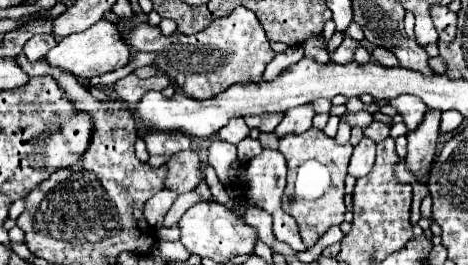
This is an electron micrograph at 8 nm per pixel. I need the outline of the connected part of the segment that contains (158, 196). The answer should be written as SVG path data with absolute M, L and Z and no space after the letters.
M159 191L159 193L155 193L149 201L147 201L147 205L143 207L143 217L147 219L147 223L151 225L151 227L155 227L155 229L159 229L161 225L163 225L163 217L167 215L167 211L171 209L171 205L173 205L173 201L177 199L177 195L175 193L171 193L171 191Z

